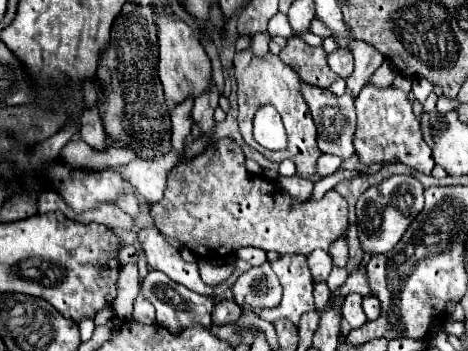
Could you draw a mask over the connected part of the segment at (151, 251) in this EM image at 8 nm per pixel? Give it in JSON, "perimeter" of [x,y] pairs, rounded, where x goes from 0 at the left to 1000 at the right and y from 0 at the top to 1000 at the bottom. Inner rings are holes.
{"perimeter":[[[299,650],[295,684],[308,707],[316,758],[325,769],[350,775],[359,792],[368,792],[380,809],[393,809],[410,832],[423,832],[436,843],[449,843],[457,832],[453,815],[444,815],[427,798],[423,752],[419,746],[393,746],[385,718],[372,701],[363,701],[333,650]]]}

